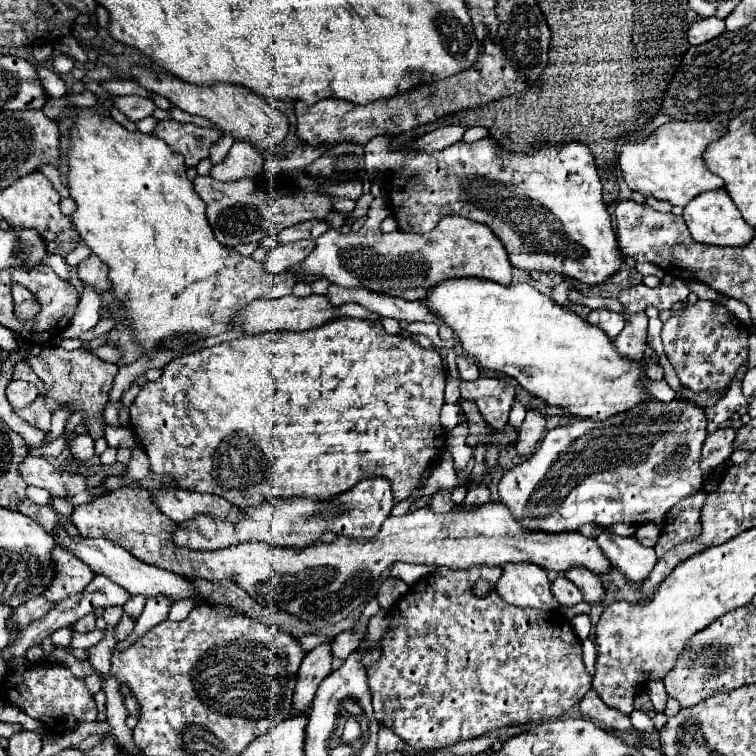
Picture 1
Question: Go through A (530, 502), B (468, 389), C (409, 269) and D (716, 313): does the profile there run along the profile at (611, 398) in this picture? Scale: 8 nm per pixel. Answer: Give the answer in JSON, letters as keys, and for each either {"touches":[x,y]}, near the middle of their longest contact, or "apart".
{"A":{"touches":[615,415]},"B":{"touches":[510,379]},"C":{"touches":[467,277]},"D":"apart"}

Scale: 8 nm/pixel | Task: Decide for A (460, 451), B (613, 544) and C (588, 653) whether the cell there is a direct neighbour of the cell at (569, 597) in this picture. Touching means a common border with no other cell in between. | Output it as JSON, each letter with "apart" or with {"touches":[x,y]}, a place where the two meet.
{"A":"apart","B":"apart","C":"apart"}

